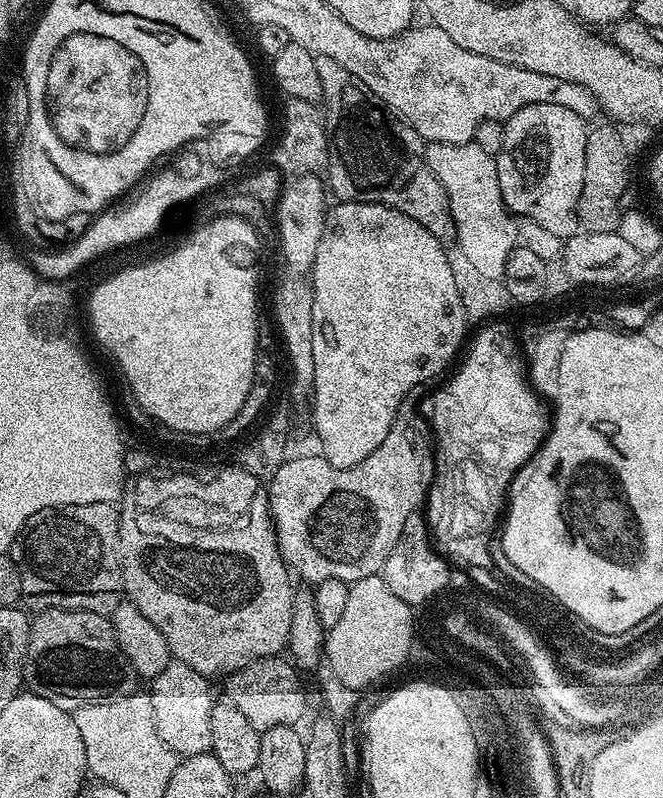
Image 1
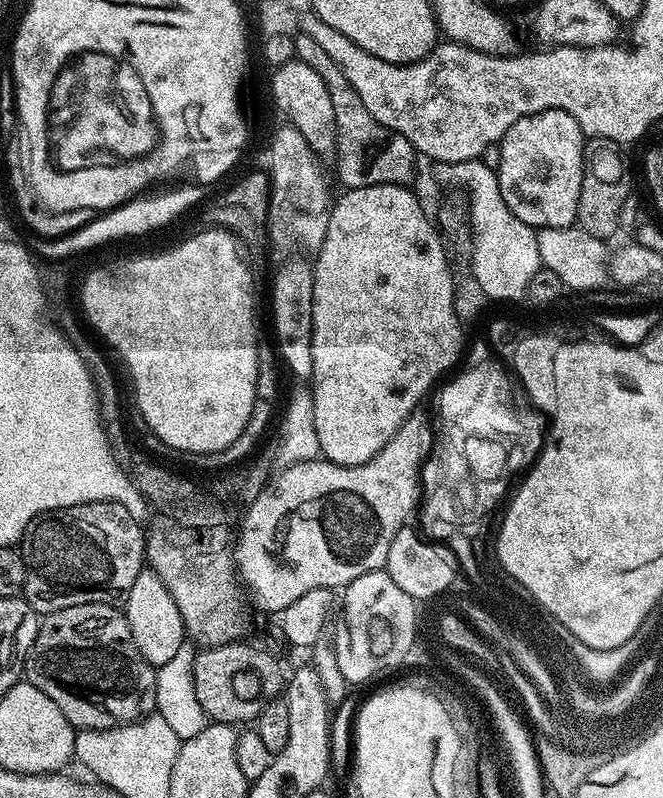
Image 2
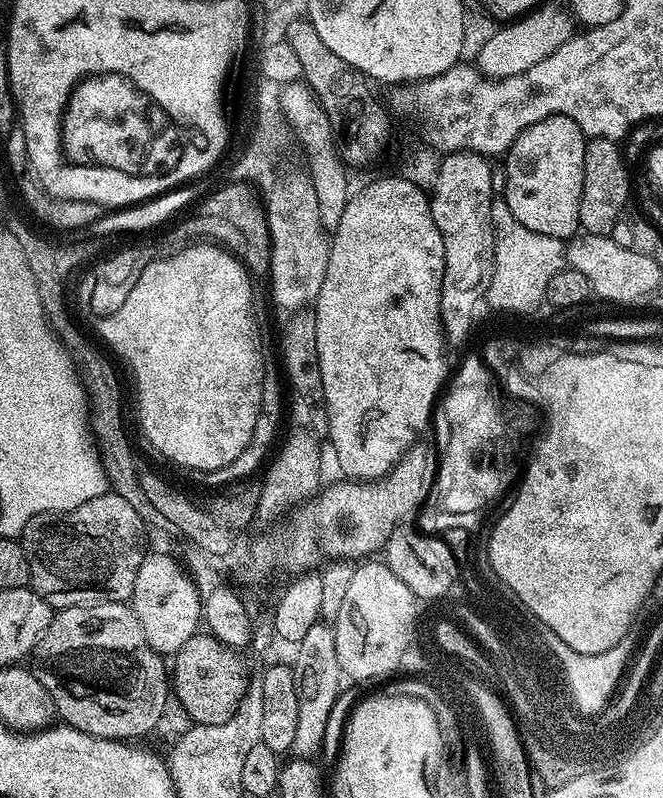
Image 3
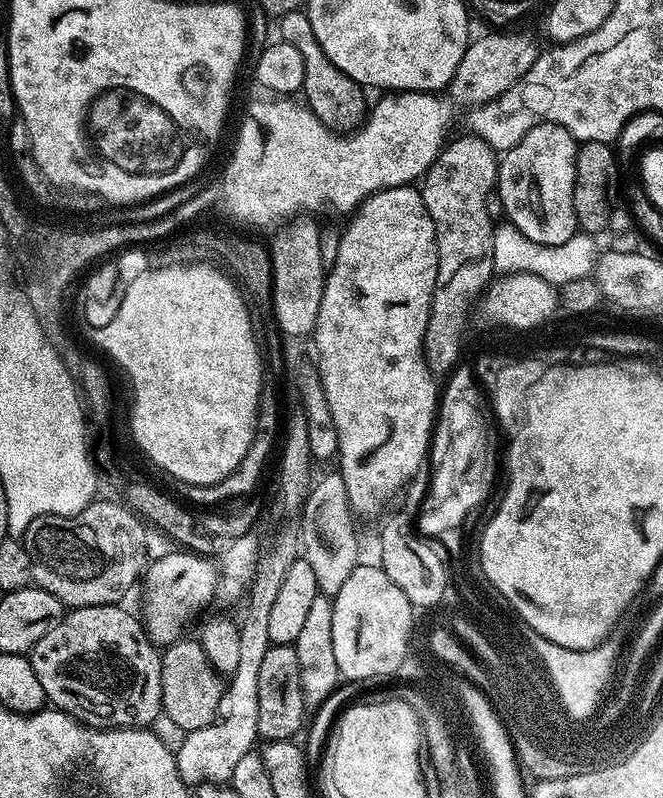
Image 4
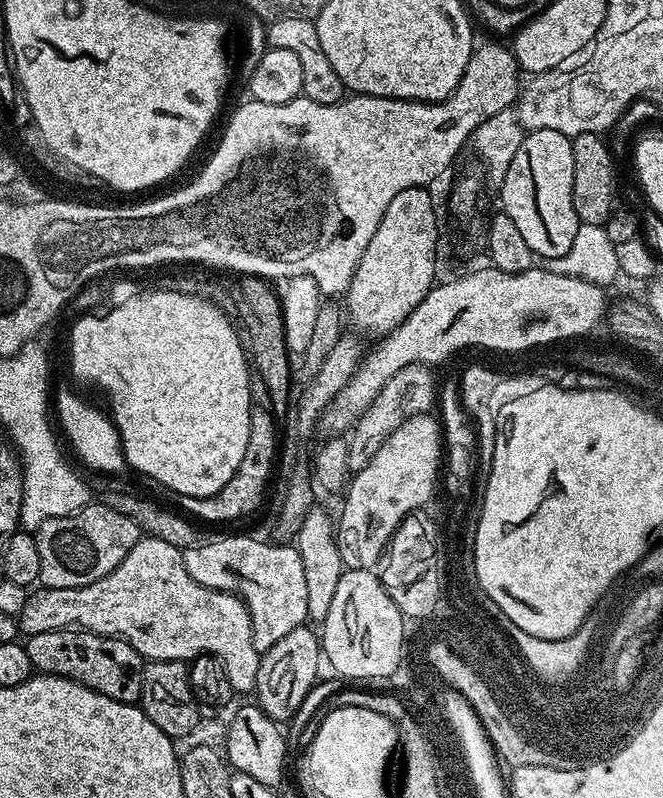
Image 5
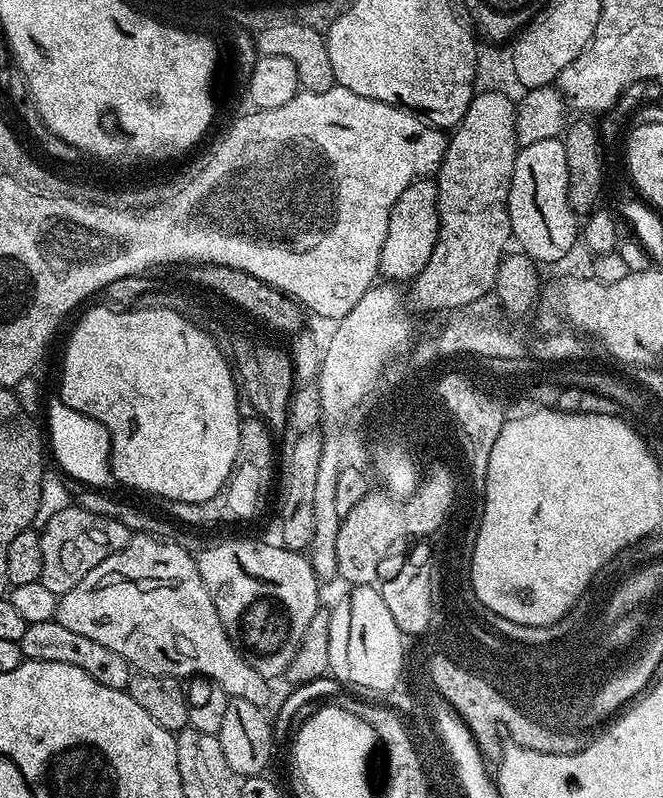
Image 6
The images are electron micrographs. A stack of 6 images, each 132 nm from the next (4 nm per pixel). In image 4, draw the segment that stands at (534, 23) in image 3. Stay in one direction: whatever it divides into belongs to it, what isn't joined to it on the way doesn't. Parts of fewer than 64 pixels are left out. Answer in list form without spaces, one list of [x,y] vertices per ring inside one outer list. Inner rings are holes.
[[[492,30],[489,36],[480,36],[469,43],[458,70],[446,89],[446,94],[434,92],[397,92],[384,94],[376,105],[371,105],[362,126],[347,134],[327,128],[310,111],[307,103],[296,98],[264,98],[256,100],[248,108],[232,157],[224,168],[224,208],[226,216],[244,230],[252,228],[276,228],[283,220],[299,212],[348,212],[356,209],[368,197],[384,188],[397,188],[419,181],[428,167],[438,158],[441,148],[448,143],[452,128],[452,104],[456,108],[468,108],[491,104],[500,99],[502,93],[510,90],[534,66],[538,48],[532,45],[528,36],[511,36],[508,30]]]

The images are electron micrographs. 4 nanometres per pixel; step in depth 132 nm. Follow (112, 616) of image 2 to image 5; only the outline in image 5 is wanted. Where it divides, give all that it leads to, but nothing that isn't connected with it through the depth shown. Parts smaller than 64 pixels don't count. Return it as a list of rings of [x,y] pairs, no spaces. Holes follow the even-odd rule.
[[[83,630],[43,632],[28,636],[24,649],[37,673],[73,680],[118,702],[136,704],[140,699],[146,661],[134,646],[116,636],[99,636],[97,632]]]

